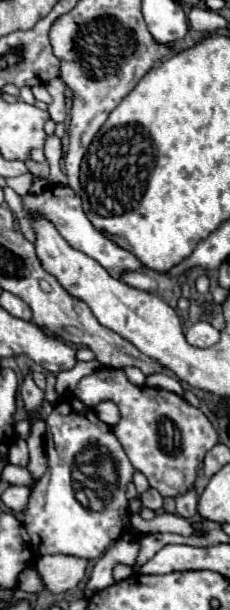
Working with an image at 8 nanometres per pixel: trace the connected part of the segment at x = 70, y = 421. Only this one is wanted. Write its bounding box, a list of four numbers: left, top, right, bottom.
[24,396,134,560]

